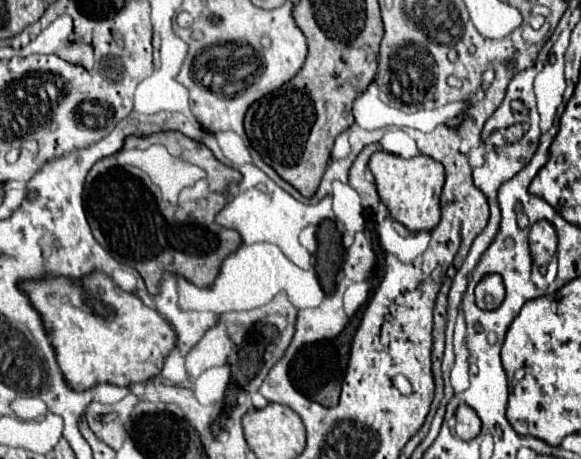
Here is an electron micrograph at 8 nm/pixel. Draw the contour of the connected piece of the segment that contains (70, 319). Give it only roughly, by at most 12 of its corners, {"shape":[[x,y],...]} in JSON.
{"shape":[[101,272],[23,282],[73,390],[145,384],[171,324]]}

